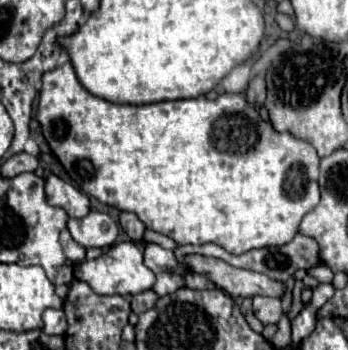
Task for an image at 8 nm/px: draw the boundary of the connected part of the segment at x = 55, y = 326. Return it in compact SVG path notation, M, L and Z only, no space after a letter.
M49 308L43 312L43 332L45 334L65 334L67 330L67 318L63 310Z

